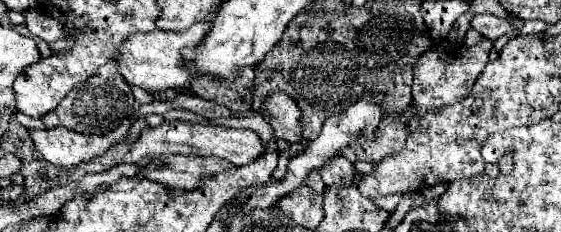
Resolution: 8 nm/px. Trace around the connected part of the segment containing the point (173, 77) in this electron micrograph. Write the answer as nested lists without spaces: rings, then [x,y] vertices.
[[[197,22],[185,32],[163,32],[153,30],[149,34],[133,34],[125,44],[123,50],[119,50],[119,74],[125,78],[125,82],[135,84],[145,90],[169,90],[169,88],[187,88],[191,80],[195,80],[195,74],[189,70],[181,54],[183,48],[197,48],[207,32],[211,30],[211,22]]]

